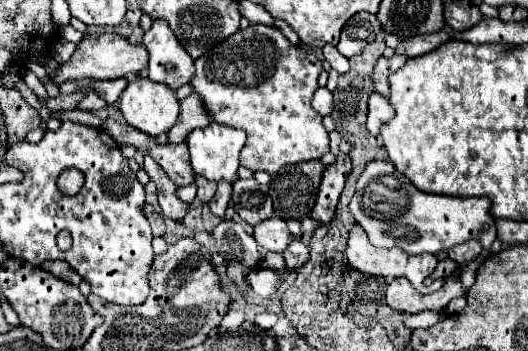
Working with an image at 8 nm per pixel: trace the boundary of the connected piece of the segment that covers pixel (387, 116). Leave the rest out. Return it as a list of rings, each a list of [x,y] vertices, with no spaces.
[[[373,92],[371,98],[369,98],[369,110],[367,110],[367,128],[369,128],[369,132],[373,136],[377,136],[381,126],[385,122],[389,122],[393,116],[395,116],[395,110],[391,108],[389,100],[383,98],[381,94]]]

